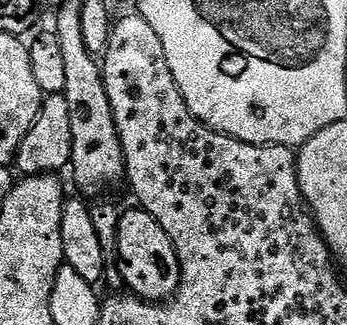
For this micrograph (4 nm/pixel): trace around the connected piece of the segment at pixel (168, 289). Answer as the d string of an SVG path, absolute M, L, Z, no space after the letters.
M139 207L124 209L120 214L120 230L117 233L115 260L121 273L123 284L135 296L153 303L159 303L172 296L180 285L180 260L176 254L176 244L148 212Z

